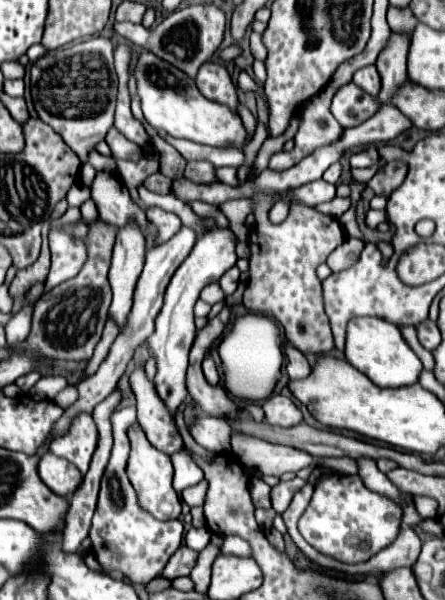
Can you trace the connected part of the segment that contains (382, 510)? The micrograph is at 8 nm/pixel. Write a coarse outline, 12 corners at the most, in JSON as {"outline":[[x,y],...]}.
{"outline":[[330,474],[298,520],[320,554],[370,560],[402,508],[360,476]]}

